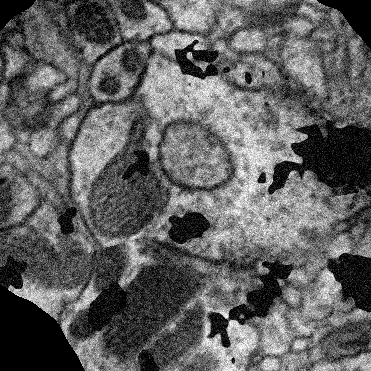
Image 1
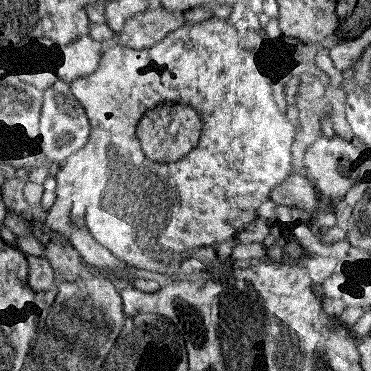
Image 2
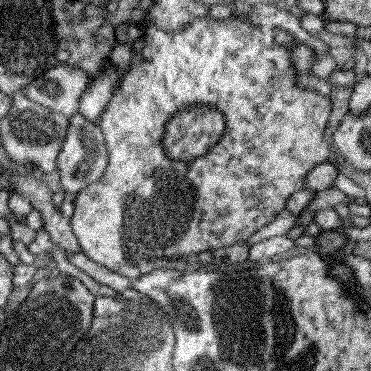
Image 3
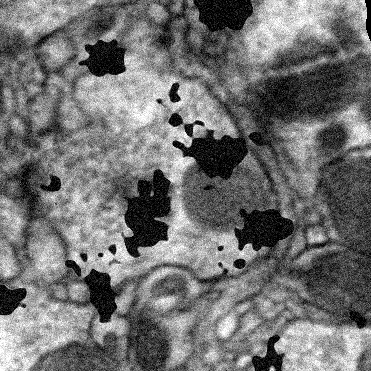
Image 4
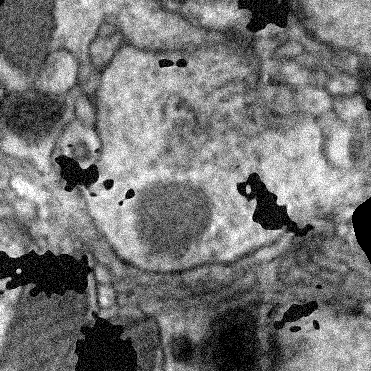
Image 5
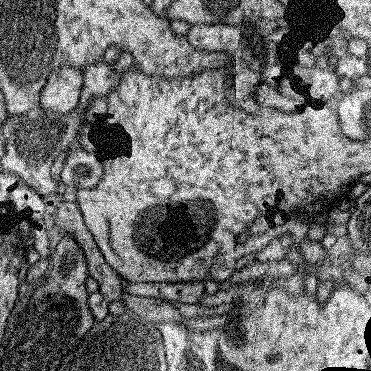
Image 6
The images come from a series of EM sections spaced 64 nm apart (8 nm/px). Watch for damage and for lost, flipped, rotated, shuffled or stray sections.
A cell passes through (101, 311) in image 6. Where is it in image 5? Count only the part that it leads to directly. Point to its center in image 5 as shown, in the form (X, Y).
(107, 297)

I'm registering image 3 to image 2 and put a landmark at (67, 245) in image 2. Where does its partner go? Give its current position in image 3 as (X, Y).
(52, 251)

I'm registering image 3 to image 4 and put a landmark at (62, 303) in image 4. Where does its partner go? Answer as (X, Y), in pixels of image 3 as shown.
(109, 39)

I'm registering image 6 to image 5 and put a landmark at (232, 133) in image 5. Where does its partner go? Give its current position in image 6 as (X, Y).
(226, 153)

